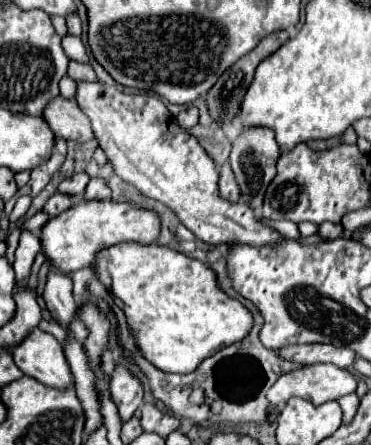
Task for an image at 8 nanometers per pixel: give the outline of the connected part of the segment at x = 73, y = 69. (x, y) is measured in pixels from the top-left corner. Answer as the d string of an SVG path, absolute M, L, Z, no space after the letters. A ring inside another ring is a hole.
M70 61L68 77L74 79L76 83L78 81L90 81L90 83L98 81L98 77L96 77L96 73L94 73L94 69L90 65L82 65L82 63L76 63L76 61Z

